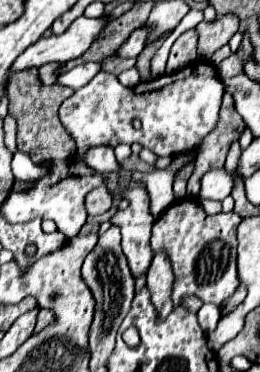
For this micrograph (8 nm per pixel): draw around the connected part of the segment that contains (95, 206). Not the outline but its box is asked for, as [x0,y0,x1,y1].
[86,186,112,216]

